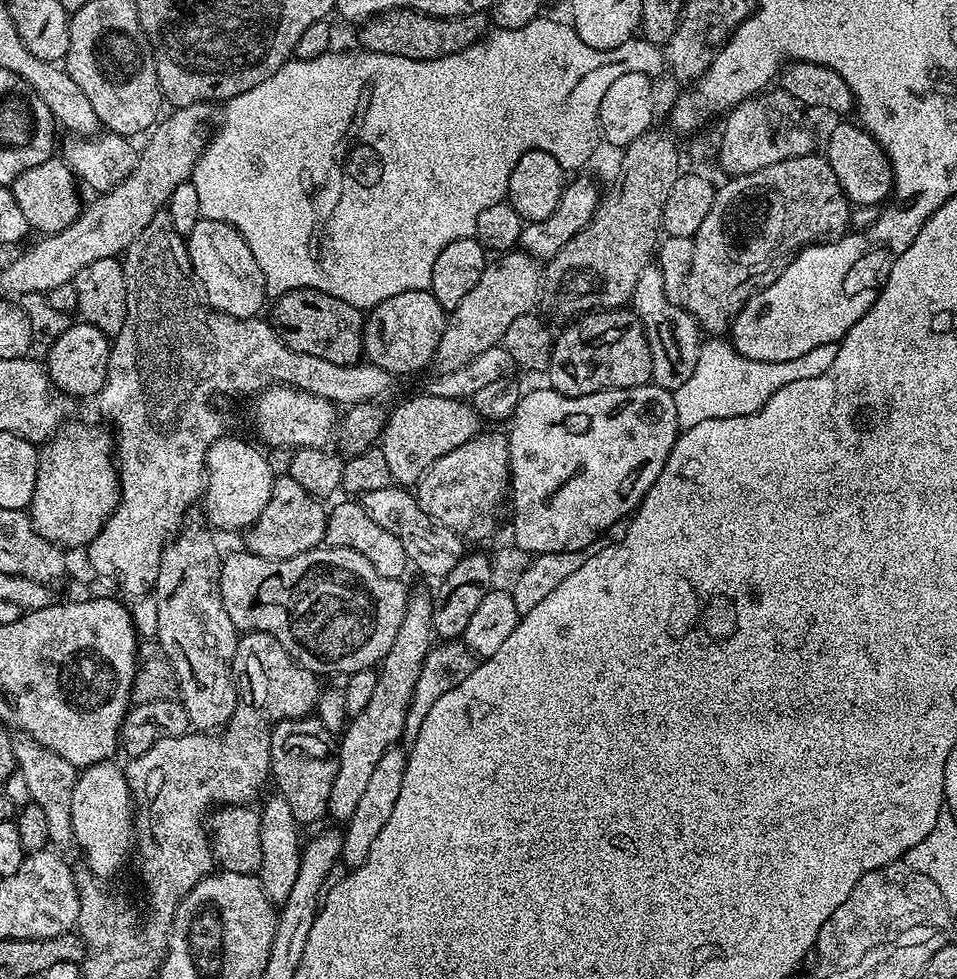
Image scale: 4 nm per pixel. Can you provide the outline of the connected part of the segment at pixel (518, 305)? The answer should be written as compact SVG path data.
M523 250L506 252L493 260L496 260L493 264L492 261L485 263L482 278L478 278L474 290L458 302L455 310L447 313L434 361L437 373L459 370L486 350L499 345L510 322L537 307L535 304L538 304L542 283L542 272L537 261Z

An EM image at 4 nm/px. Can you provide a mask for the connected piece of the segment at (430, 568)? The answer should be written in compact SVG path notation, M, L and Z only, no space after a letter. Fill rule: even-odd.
M393 486L382 490L370 490L363 493L362 503L366 514L370 514L370 518L374 518L378 526L390 530L390 534L394 534L394 538L402 542L402 550L406 550L409 565L413 569L417 568L422 575L443 578L450 574L450 570L454 570L454 566L458 566L458 562L464 557L464 537L454 534L454 530L442 526L437 520L431 520L407 487Z

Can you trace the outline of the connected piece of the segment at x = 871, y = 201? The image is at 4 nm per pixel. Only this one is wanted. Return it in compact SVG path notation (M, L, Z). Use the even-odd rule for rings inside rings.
M836 122L828 132L828 145L822 149L834 178L842 186L849 205L874 207L883 205L893 195L892 167L882 146L859 123Z

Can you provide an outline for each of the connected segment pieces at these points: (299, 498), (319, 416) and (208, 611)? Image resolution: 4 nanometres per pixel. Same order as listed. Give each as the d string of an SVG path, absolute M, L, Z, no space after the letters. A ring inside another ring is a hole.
M288 475L275 477L272 481L272 497L266 510L262 510L260 517L247 529L247 551L262 558L281 560L294 558L294 554L306 554L306 550L311 548L321 547L324 544L328 512L320 504L323 503L302 490L302 486L294 482L294 478Z
M273 386L259 393L252 402L252 424L260 435L259 443L268 448L328 448L337 435L337 405L324 397L295 386Z
M189 519L187 523L181 527L180 531L164 545L164 553L160 559L158 566L158 578L156 579L156 587L154 589L154 597L156 596L156 632L154 632L155 639L160 641L162 650L166 650L166 658L170 658L170 666L176 675L176 690L178 699L183 704L186 714L188 715L188 723L193 729L207 732L209 734L215 733L217 730L223 729L230 717L234 714L236 709L236 682L232 675L232 663L234 662L234 654L236 653L236 642L238 633L234 622L230 622L230 614L226 614L226 610L222 606L222 590L220 589L220 562L222 559L222 551L216 545L216 540L213 529L207 523Z

